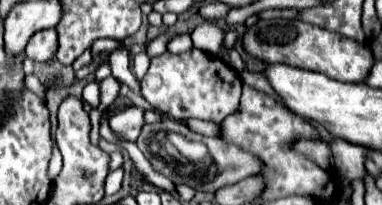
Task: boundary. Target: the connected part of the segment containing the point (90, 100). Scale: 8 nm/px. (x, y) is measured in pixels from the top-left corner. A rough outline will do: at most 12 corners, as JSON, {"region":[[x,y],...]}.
{"region":[[96,82],[88,83],[82,92],[83,101],[91,107],[100,104]]}

